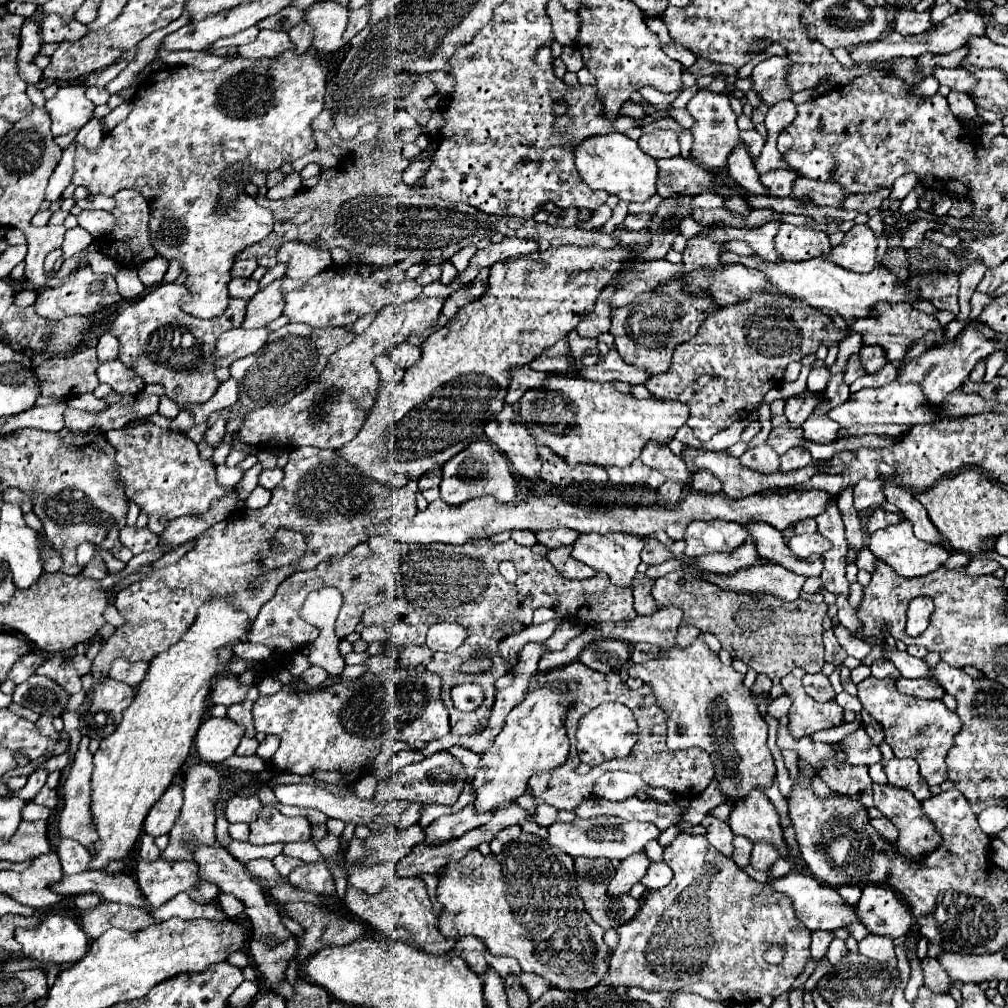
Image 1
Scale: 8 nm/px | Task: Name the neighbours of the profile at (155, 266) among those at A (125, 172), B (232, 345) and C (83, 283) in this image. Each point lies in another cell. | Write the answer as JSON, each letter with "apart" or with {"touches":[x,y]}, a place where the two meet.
{"A":{"touches":[162,257]},"B":"apart","C":"apart"}

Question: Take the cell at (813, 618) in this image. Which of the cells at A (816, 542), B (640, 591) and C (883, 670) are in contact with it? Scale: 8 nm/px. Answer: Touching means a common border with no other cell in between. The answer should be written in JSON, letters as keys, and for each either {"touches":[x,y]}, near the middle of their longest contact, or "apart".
{"A":"apart","B":{"touches":[653,598]},"C":"apart"}

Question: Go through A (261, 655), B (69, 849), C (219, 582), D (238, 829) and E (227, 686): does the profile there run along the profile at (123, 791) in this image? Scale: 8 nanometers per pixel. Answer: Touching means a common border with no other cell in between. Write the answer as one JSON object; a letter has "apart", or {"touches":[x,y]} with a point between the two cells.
{"A":{"touches":[237,640]},"B":{"touches":[89,861]},"C":{"touches":[197,615]},"D":"apart","E":{"touches":[209,685]}}

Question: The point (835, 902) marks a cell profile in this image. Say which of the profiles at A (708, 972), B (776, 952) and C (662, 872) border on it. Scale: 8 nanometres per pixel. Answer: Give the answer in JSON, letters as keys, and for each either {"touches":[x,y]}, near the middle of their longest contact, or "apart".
{"A":{"touches":[792,905]},"B":"apart","C":"apart"}

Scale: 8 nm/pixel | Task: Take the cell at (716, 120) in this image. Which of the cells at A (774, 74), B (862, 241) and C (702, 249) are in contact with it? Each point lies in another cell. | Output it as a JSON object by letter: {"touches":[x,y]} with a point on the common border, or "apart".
{"A":"apart","B":"apart","C":"apart"}

